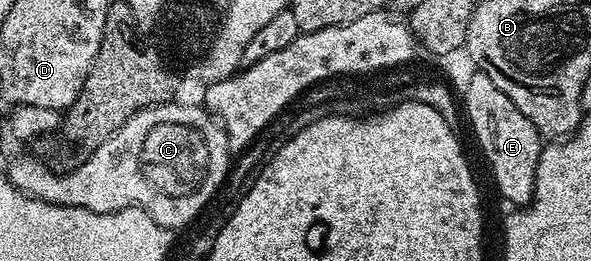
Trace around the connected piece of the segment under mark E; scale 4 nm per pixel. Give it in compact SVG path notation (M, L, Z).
M479 71L470 79L462 89L464 95L464 109L468 112L468 121L472 124L472 133L492 168L492 181L496 189L508 201L513 201L513 206L523 207L532 199L536 190L536 172L538 159L542 148L540 132L510 103L502 91L490 79L490 75Z

